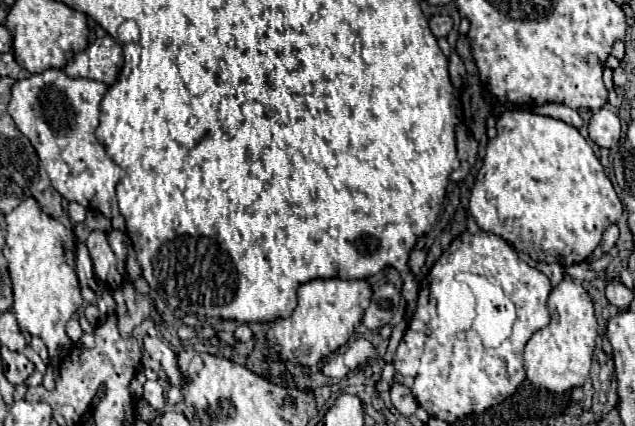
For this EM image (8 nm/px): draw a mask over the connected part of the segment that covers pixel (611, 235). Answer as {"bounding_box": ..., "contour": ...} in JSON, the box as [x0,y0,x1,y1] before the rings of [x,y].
{"bounding_box":[587,225,619,261],"contour":[[[611,225],[605,233],[603,233],[603,239],[601,239],[601,243],[599,243],[599,247],[595,249],[595,253],[587,259],[587,261],[593,261],[593,259],[599,259],[599,257],[603,257],[613,245],[615,245],[615,241],[619,239],[619,229],[617,229],[617,225]]]}

